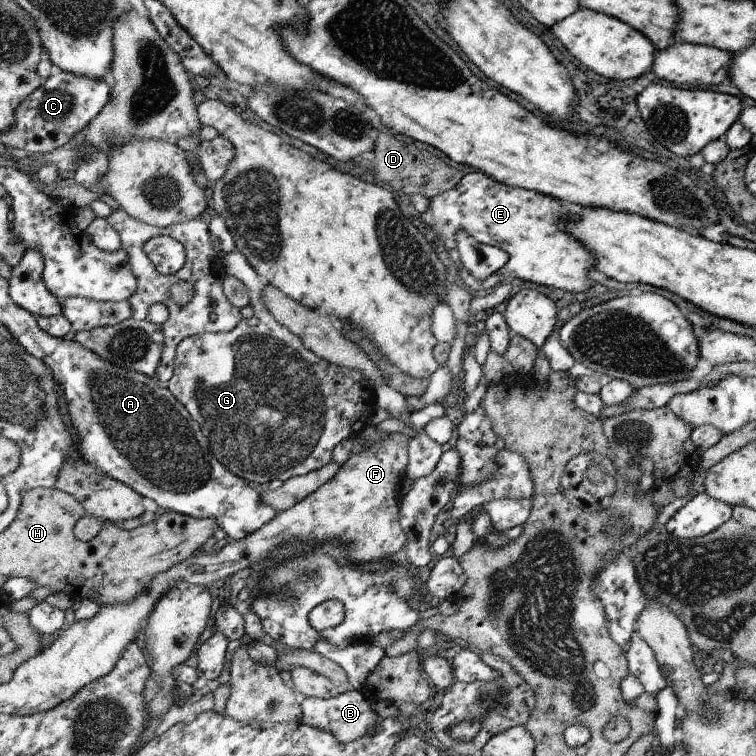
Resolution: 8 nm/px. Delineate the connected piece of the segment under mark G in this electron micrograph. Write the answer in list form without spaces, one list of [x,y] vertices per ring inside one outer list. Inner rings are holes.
[[[237,250],[223,257],[225,269],[229,274],[241,280],[249,294],[248,305],[253,309],[251,318],[242,318],[237,327],[230,332],[202,333],[198,336],[189,336],[181,340],[177,347],[176,370],[173,371],[173,378],[169,380],[168,389],[175,397],[188,409],[190,416],[201,425],[203,435],[208,440],[208,446],[212,454],[235,475],[243,476],[243,479],[256,487],[262,487],[272,480],[288,480],[296,475],[305,475],[308,472],[324,467],[333,460],[333,450],[337,444],[343,440],[356,438],[370,424],[373,412],[376,412],[376,386],[360,371],[338,367],[330,364],[329,361],[322,360],[316,353],[305,347],[301,337],[290,332],[289,328],[281,325],[275,316],[270,314],[270,309],[266,308],[265,301],[262,300],[262,292],[269,284],[266,276],[260,276],[253,266]]]

